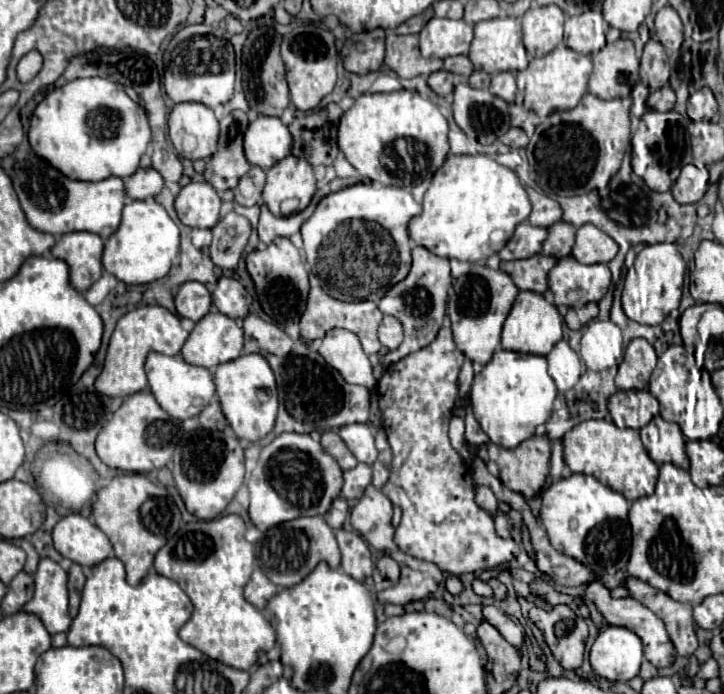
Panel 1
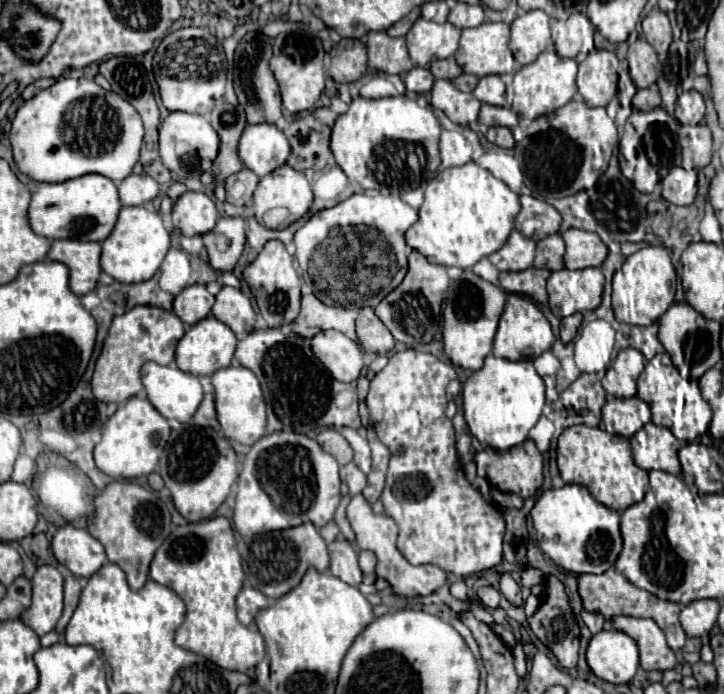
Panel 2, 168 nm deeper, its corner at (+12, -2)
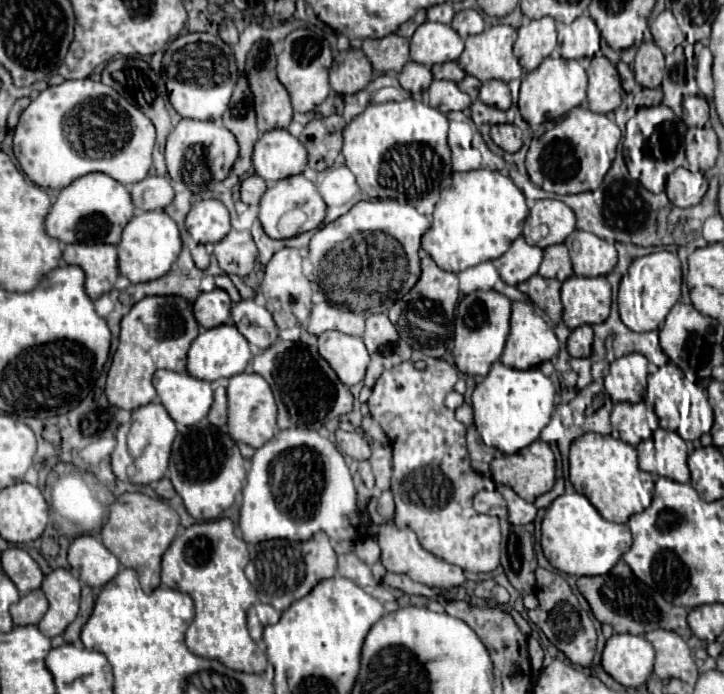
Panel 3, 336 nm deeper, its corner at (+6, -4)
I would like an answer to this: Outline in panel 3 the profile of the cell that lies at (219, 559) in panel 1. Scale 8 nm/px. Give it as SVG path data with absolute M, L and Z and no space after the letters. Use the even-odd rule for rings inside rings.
M218 518L212 522L194 524L186 528L184 534L176 536L176 540L170 544L170 548L162 556L162 584L174 590L180 590L184 594L190 594L194 600L196 616L186 632L186 646L190 652L202 658L220 660L226 668L232 668L238 672L260 674L266 670L268 658L264 650L260 650L258 644L250 638L248 628L246 628L246 610L256 602L256 592L252 590L252 584L244 576L246 564L248 564L246 542L234 534L234 524L230 518Z

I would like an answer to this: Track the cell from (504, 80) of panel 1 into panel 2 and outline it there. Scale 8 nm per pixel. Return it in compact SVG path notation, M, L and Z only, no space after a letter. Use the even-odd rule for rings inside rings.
M484 76L478 80L478 86L474 88L474 96L492 106L504 106L504 82L500 76Z

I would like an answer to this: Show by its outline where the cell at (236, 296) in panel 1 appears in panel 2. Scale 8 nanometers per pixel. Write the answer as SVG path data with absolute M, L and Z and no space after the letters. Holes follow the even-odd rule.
M224 286L216 296L212 314L220 322L230 326L230 330L238 336L238 340L246 338L256 324L256 312L252 308L250 298L244 296L238 288L230 288L230 286Z

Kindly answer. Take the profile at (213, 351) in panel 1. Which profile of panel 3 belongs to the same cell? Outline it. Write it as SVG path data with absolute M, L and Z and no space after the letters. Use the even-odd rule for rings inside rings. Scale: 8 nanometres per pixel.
M222 324L222 326L210 328L210 330L202 330L198 334L198 338L192 342L192 346L188 350L188 372L194 378L214 382L214 380L230 378L230 376L244 372L250 358L252 358L252 354L250 354L248 342L246 342L246 338L242 338L242 334L238 334L238 328L234 324Z

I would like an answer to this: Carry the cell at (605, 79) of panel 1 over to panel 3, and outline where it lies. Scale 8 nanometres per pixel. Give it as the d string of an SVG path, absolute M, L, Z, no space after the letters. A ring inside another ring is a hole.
M596 56L588 68L588 106L598 114L616 110L622 102L622 82L606 56Z

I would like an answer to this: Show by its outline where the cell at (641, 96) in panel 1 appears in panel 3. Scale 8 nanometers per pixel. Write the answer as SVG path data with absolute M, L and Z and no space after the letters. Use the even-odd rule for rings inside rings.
M620 62L620 64L618 64L618 72L620 72L620 78L622 78L622 86L624 86L624 90L626 90L628 94L632 94L634 88L636 88L636 80L634 80L634 72L632 72L632 68L630 68L628 64Z

